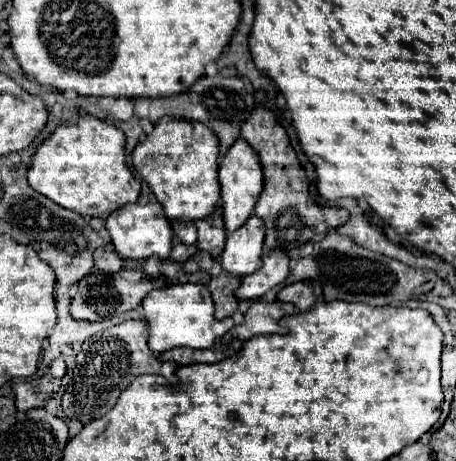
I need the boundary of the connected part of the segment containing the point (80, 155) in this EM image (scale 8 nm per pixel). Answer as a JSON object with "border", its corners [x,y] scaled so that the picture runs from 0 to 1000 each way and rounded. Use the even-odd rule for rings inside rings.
{"border":[[[173,249],[129,271],[77,328],[64,401],[143,453],[195,471],[239,471],[252,453],[296,440],[309,397],[274,349],[274,289],[208,249]]]}

